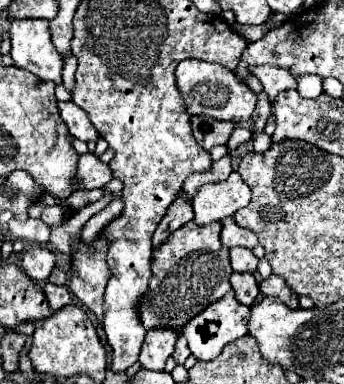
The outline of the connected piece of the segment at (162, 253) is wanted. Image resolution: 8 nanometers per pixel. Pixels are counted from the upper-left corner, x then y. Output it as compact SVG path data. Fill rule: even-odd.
M188 222L171 234L152 253L152 280L148 296L140 304L140 318L146 330L168 326L180 330L190 318L200 314L208 304L216 302L230 290L230 258L220 242L222 224L212 222L198 226Z

